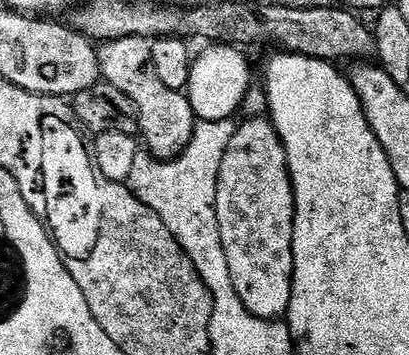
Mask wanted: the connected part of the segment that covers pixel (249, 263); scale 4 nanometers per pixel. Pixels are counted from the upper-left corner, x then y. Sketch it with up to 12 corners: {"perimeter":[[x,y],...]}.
{"perimeter":[[270,118],[221,157],[217,229],[241,305],[286,316],[295,194]]}

